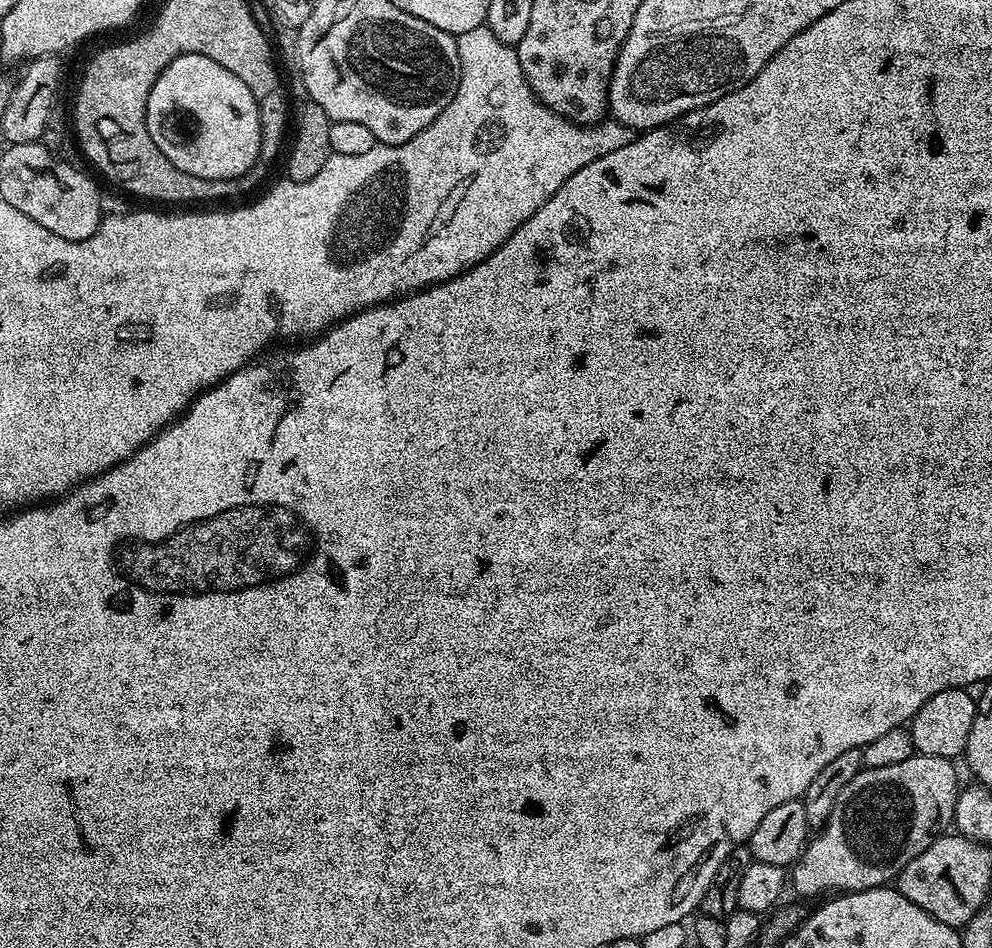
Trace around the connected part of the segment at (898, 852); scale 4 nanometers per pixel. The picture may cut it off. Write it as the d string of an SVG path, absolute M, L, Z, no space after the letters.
M915 755L894 766L864 768L838 794L831 814L820 832L809 839L803 854L790 868L790 888L800 896L827 897L829 894L861 892L867 888L891 885L900 872L926 846L930 846L949 831L956 819L956 768L952 760Z

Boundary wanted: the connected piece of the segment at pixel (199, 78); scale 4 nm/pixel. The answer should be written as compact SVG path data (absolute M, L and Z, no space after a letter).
M182 54L178 58L174 58L174 62L170 62L170 66L166 66L154 82L154 86L150 90L150 98L146 98L146 126L150 130L150 138L154 138L154 146L158 146L158 150L162 150L162 154L166 154L166 158L170 158L170 162L174 162L174 166L178 166L178 170L186 170L186 174L194 174L203 180L231 182L235 176L246 175L251 170L252 163L260 160L259 109L258 98L254 94L250 94L250 90L246 90L245 84L239 78L234 78L234 74L230 74L230 70L226 70L226 66L218 66L218 62L214 62L214 58L206 58L202 54Z

